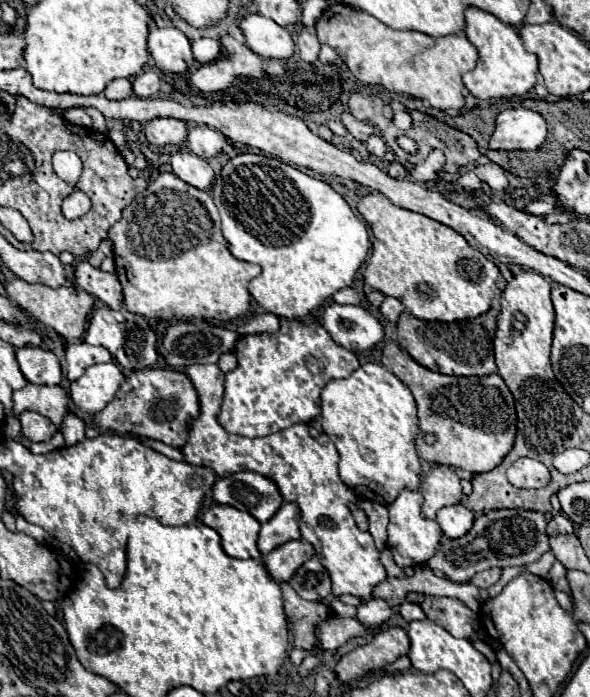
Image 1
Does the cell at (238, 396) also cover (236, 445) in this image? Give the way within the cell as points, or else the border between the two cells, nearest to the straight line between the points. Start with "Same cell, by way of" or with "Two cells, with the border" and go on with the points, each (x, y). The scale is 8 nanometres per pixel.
Two cells, with the border (225, 375), (223, 404), (217, 419), (227, 430), (227, 433), (257, 438), (269, 436), (274, 432), (279, 432), (284, 430), (284, 428), (292, 426)

